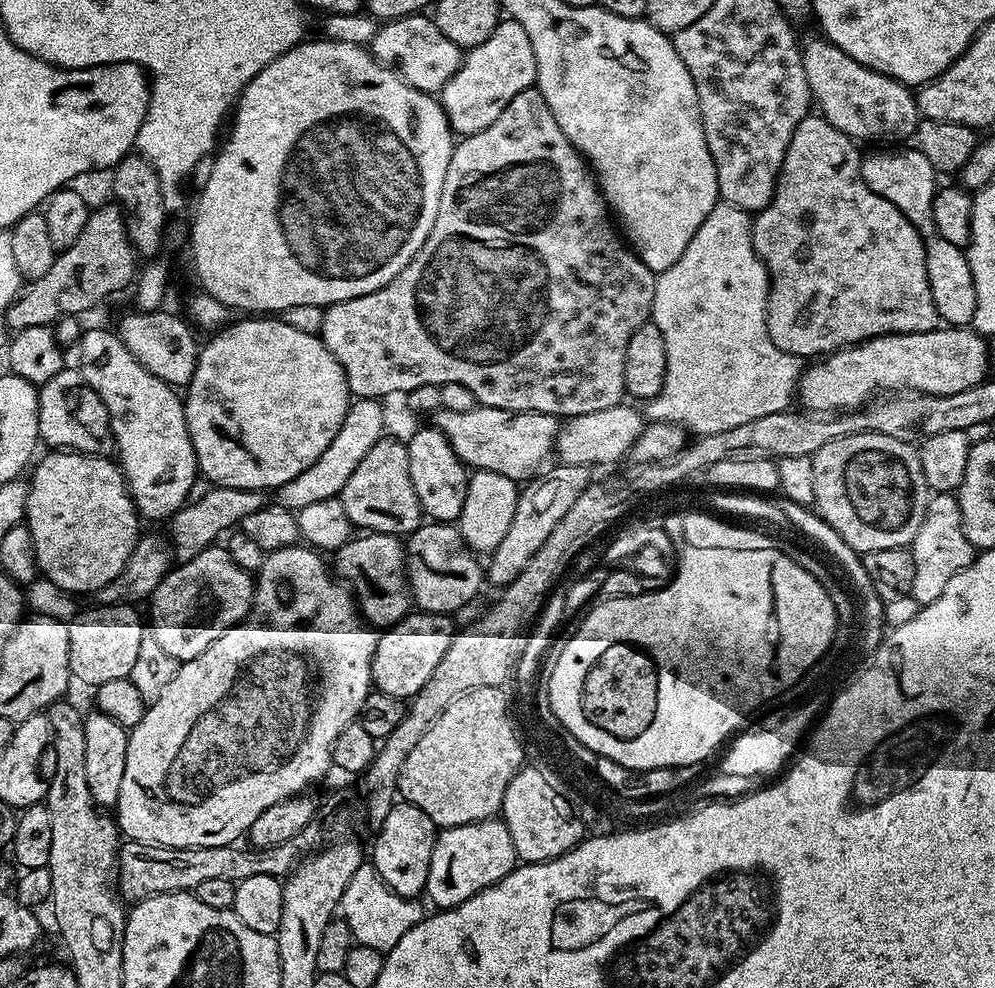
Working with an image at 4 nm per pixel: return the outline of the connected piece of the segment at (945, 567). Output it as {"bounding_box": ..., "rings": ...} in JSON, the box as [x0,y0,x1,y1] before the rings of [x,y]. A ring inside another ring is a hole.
{"bounding_box":[910,492,978,606],"rings":[[[937,492],[929,499],[922,526],[918,526],[918,534],[914,534],[910,547],[914,558],[911,596],[923,606],[942,598],[942,590],[946,590],[950,578],[971,566],[978,555],[970,538],[966,538],[966,530],[962,530],[962,510],[953,493]]]}

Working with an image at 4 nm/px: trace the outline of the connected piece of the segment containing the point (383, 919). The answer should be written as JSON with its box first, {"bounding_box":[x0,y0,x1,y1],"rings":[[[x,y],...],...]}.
{"bounding_box":[338,862,426,953],"rings":[[[365,862],[354,870],[346,890],[342,890],[342,898],[338,909],[339,915],[350,926],[352,939],[362,946],[370,946],[374,950],[387,953],[398,946],[398,938],[406,934],[420,920],[424,919],[426,909],[420,905],[419,899],[411,896],[399,896],[382,882],[378,870],[370,862]]]}

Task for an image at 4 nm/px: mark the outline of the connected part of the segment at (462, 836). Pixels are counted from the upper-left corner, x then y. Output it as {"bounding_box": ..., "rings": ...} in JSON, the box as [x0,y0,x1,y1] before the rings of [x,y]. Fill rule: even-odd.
{"bounding_box":[426,819,517,909],"rings":[[[503,819],[470,822],[466,826],[437,831],[434,854],[430,854],[426,896],[436,903],[437,909],[453,908],[506,878],[517,864],[514,838],[510,838],[510,830]]]}

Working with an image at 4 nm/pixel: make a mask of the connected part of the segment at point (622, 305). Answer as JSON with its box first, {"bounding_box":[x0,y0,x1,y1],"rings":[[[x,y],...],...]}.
{"bounding_box":[319,86,657,418],"rings":[[[533,86],[522,90],[522,94],[514,94],[514,98],[510,98],[506,110],[502,110],[502,114],[498,114],[498,118],[494,118],[494,122],[490,122],[490,126],[486,126],[486,130],[482,130],[473,136],[463,137],[453,147],[450,166],[446,166],[446,178],[442,182],[442,198],[438,202],[438,214],[434,218],[434,226],[430,226],[430,234],[426,238],[426,242],[422,242],[418,254],[409,262],[408,267],[403,268],[389,284],[374,290],[370,294],[327,305],[324,308],[324,317],[322,318],[319,337],[320,341],[326,346],[326,350],[330,350],[330,354],[334,354],[338,366],[342,366],[342,370],[348,379],[349,393],[356,398],[385,398],[384,396],[392,396],[395,392],[403,394],[414,390],[414,386],[458,382],[458,386],[466,386],[466,390],[470,390],[470,394],[474,394],[477,405],[486,408],[501,408],[511,412],[537,412],[538,414],[546,414],[547,416],[555,416],[557,418],[567,418],[569,416],[577,416],[578,414],[594,414],[594,410],[610,410],[610,406],[619,404],[625,399],[624,367],[626,366],[626,346],[630,346],[630,337],[634,334],[634,330],[638,330],[638,326],[649,323],[652,315],[656,278],[657,273],[651,272],[640,261],[639,256],[622,239],[621,233],[610,215],[610,209],[604,199],[604,194],[600,191],[599,183],[594,179],[589,165],[584,157],[576,151],[576,147],[566,138],[566,134],[562,134],[562,126],[558,126],[554,114],[550,114],[550,106],[546,106],[546,98],[542,98],[539,88]]]}

